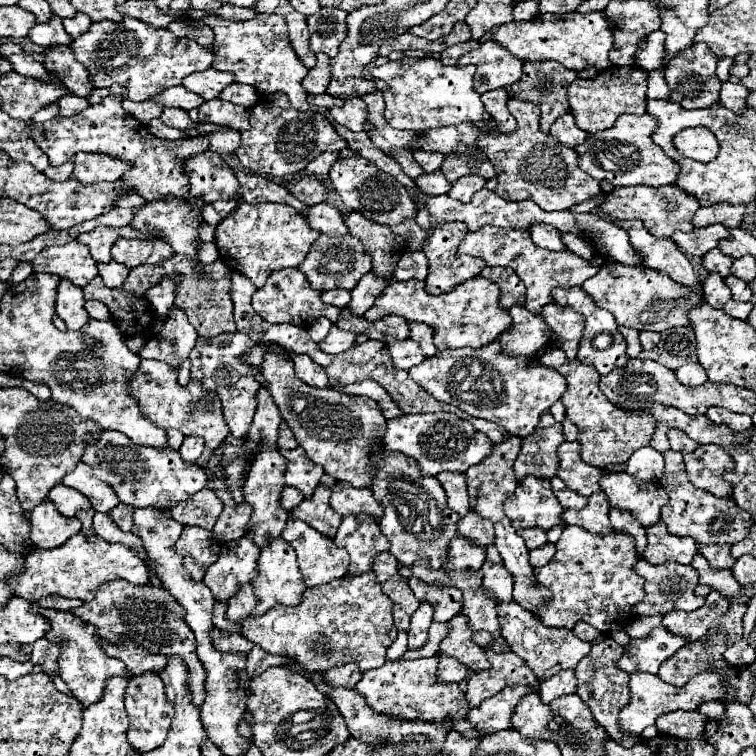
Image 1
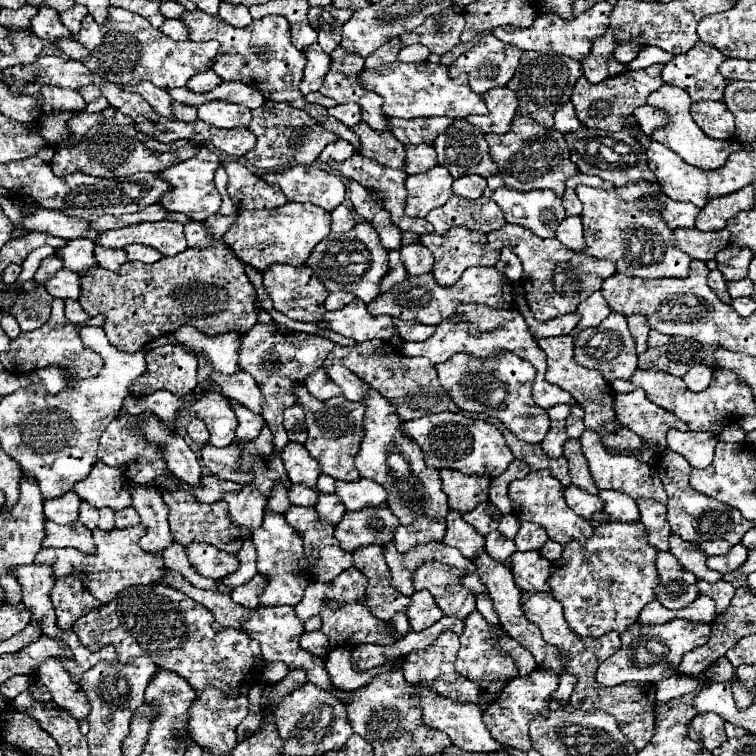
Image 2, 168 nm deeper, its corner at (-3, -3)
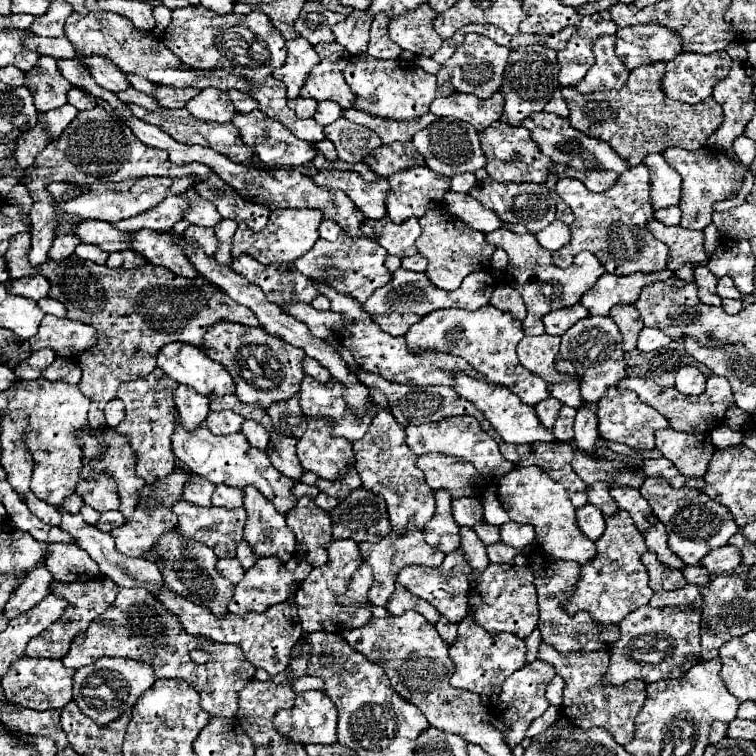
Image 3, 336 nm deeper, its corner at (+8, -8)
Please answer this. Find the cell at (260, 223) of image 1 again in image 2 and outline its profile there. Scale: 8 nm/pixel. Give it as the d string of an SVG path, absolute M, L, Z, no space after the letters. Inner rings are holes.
M287 203L271 211L239 211L237 221L223 235L223 241L241 263L263 273L275 263L303 265L329 231L329 213L325 209L309 203Z

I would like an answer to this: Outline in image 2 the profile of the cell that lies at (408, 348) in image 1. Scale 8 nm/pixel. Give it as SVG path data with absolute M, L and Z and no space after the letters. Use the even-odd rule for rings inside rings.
M461 305L457 309L457 313L459 313L459 317L439 323L435 333L427 341L403 343L401 353L405 357L427 357L433 365L437 365L437 363L445 363L455 353L469 353L473 357L489 357L499 349L507 349L507 351L519 355L521 359L529 361L537 369L537 390L532 390L532 396L537 405L545 410L559 403L567 404L569 407L575 405L575 399L567 391L561 391L557 385L546 381L545 353L543 353L543 349L539 349L539 345L533 339L523 315L519 315L517 309L495 311L495 309L485 307L485 305Z

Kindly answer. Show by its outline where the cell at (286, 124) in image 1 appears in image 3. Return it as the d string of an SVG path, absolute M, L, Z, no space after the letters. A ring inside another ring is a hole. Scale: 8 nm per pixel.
M252 110L248 114L236 114L232 118L232 124L240 130L244 144L248 144L254 150L254 158L258 158L258 164L254 164L254 166L264 166L264 168L292 168L292 166L300 166L300 164L310 162L318 154L318 150L314 148L314 144L296 138L286 126L282 126L274 118L268 118L260 110Z

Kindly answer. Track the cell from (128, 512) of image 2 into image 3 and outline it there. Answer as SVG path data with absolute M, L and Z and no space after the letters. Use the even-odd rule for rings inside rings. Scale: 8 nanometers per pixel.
M112 510L112 512L104 512L98 522L96 522L96 528L102 530L102 532L112 532L114 528L122 526L124 524L124 516L118 512L118 510Z

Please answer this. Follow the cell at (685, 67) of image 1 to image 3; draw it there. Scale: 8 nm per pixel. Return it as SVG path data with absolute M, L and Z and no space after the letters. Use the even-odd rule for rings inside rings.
M726 50L712 52L712 54L698 54L698 52L684 52L678 54L674 60L666 64L666 74L662 80L662 88L668 98L688 102L688 104L698 104L700 100L708 98L712 94L714 82L720 82L722 78L728 76L732 58L728 56Z

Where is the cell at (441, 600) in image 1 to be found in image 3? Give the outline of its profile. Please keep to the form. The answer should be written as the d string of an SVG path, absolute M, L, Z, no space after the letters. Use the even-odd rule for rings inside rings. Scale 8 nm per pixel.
M454 550L450 554L446 554L444 562L438 566L438 568L422 568L422 566L406 566L398 576L396 580L406 586L410 592L414 592L418 598L426 600L428 604L432 604L444 618L448 618L450 622L462 622L468 614L468 608L466 608L466 594L468 594L468 588L470 588L470 582L468 582L468 574L472 572L472 566L468 566L468 560L464 558L464 550Z

